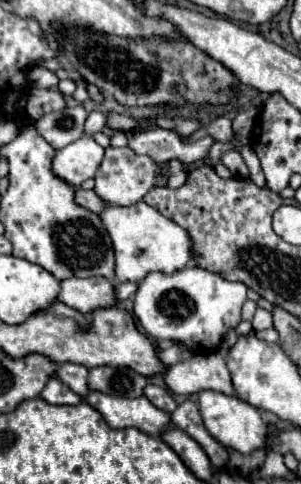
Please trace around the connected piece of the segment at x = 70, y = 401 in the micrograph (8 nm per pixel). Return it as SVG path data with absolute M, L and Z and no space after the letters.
M50 379L42 389L40 397L50 405L78 405L82 401L80 395L68 391L68 387L64 387L64 383L60 383L58 379Z

